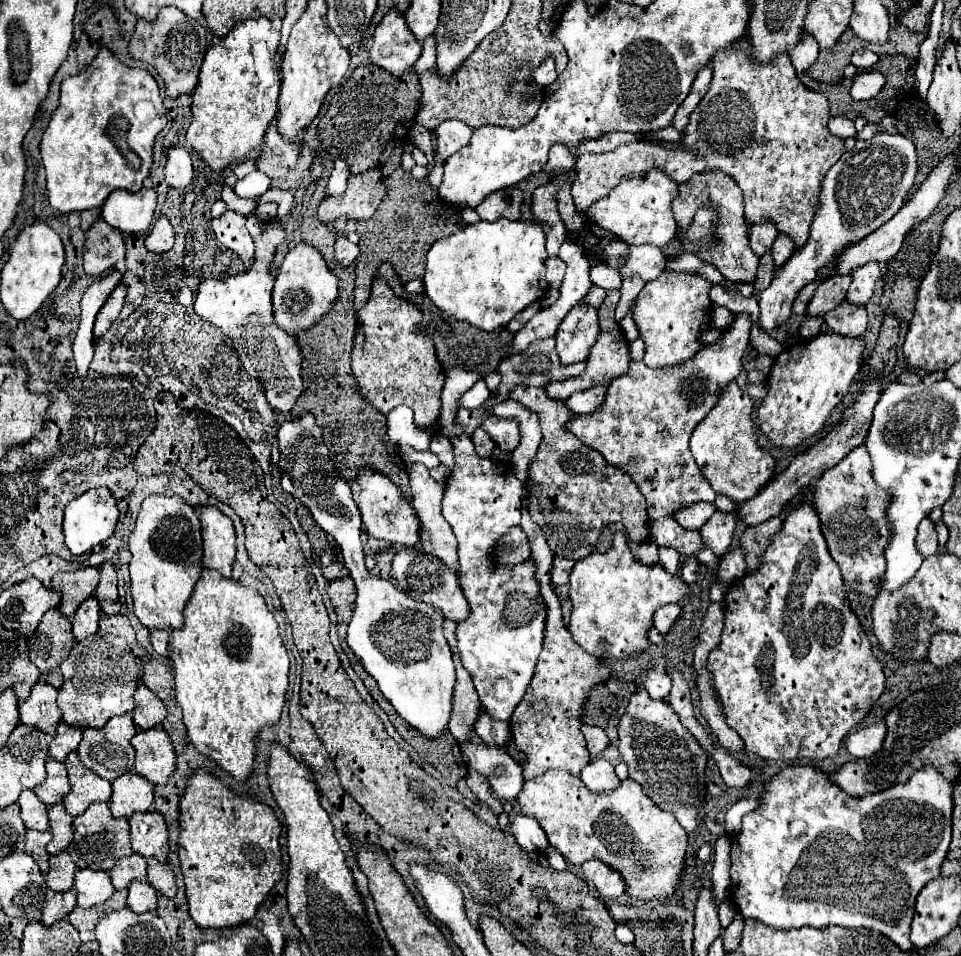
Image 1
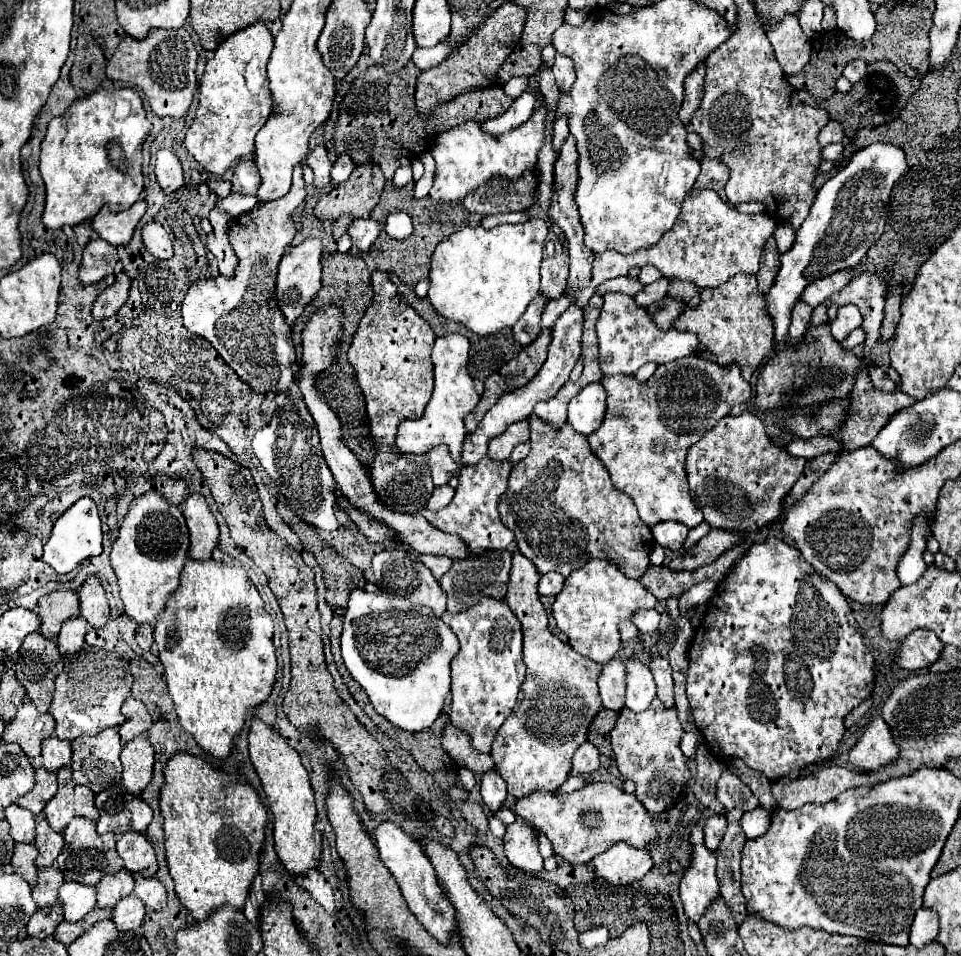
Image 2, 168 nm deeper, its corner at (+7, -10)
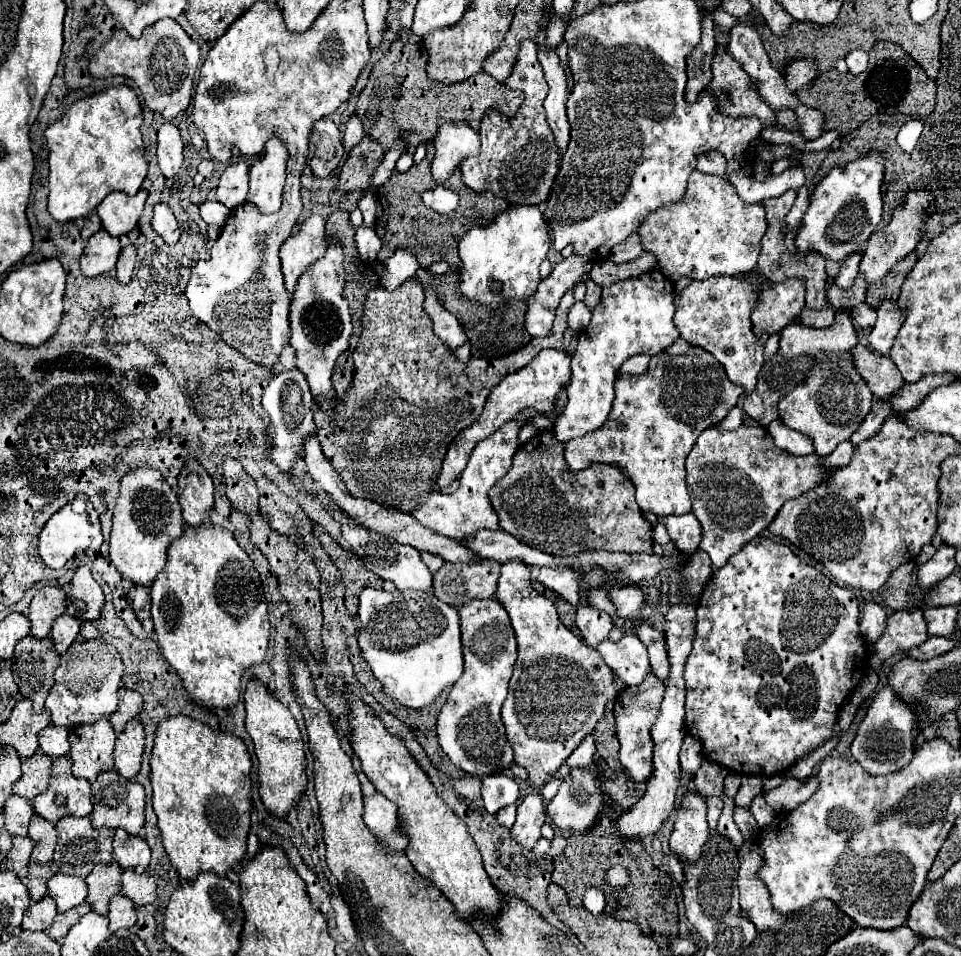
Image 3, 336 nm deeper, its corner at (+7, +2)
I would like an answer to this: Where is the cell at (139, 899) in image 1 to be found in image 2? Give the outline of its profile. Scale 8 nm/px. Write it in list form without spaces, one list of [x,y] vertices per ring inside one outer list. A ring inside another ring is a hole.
[[[135,896],[121,898],[113,908],[113,922],[121,932],[137,930],[143,924],[143,918],[145,918],[145,906]]]

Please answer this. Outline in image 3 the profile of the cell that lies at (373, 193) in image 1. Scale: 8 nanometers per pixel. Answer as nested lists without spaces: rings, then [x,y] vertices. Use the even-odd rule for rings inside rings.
[[[363,136],[363,140],[349,150],[349,156],[339,174],[339,188],[343,192],[367,190],[373,170],[379,166],[385,148],[371,136]]]

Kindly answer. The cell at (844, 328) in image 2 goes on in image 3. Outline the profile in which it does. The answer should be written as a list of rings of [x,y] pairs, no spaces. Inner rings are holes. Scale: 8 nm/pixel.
[[[845,310],[837,312],[837,322],[831,328],[819,330],[793,322],[781,332],[781,356],[807,354],[815,360],[815,366],[805,376],[801,386],[793,388],[779,400],[779,420],[787,428],[807,434],[813,440],[815,452],[819,456],[829,456],[839,442],[849,440],[871,410],[873,394],[865,380],[857,374],[855,360],[851,356],[851,350],[857,346],[857,342],[857,330],[853,328],[853,322]]]

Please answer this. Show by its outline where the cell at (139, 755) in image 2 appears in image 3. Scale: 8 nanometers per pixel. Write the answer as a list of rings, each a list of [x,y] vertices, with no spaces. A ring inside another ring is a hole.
[[[139,718],[127,722],[125,730],[117,736],[113,750],[115,768],[123,778],[135,778],[141,768],[141,756],[145,750],[145,734]]]

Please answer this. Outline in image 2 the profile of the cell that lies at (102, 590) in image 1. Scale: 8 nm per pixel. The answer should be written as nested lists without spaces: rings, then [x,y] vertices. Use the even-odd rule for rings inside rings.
[[[87,576],[79,590],[81,616],[91,626],[105,626],[109,620],[109,604],[105,598],[105,590],[95,576]]]

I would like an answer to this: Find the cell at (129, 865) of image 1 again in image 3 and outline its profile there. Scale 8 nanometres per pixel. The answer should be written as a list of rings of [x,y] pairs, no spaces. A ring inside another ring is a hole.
[[[97,864],[91,874],[85,878],[87,882],[87,904],[97,914],[107,914],[109,898],[121,890],[121,868],[113,864]]]

